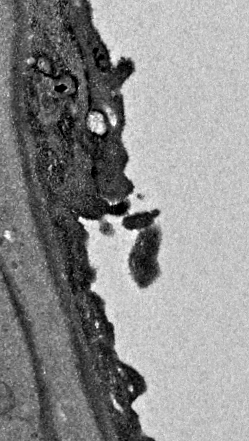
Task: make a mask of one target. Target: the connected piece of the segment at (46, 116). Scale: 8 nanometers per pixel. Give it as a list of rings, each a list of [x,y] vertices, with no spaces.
[[[53,63],[54,71],[52,75],[48,77],[45,76],[37,76],[35,74],[35,65],[34,72],[32,77],[30,78],[30,87],[31,87],[31,113],[35,116],[35,124],[38,129],[53,129],[58,128],[62,121],[64,121],[64,116],[66,115],[66,107],[67,104],[72,101],[72,97],[75,93],[75,83],[72,77],[65,72],[63,67],[58,63]]]

